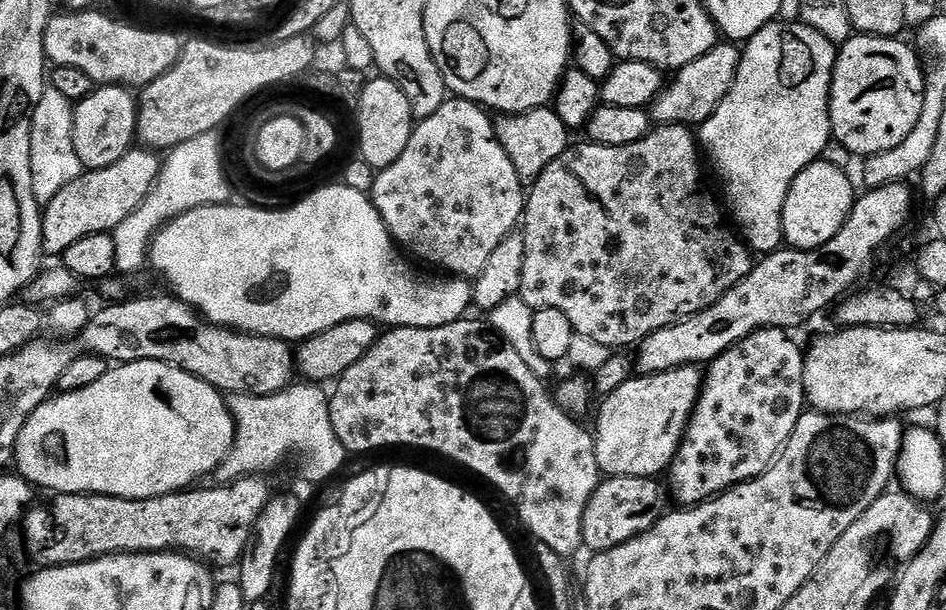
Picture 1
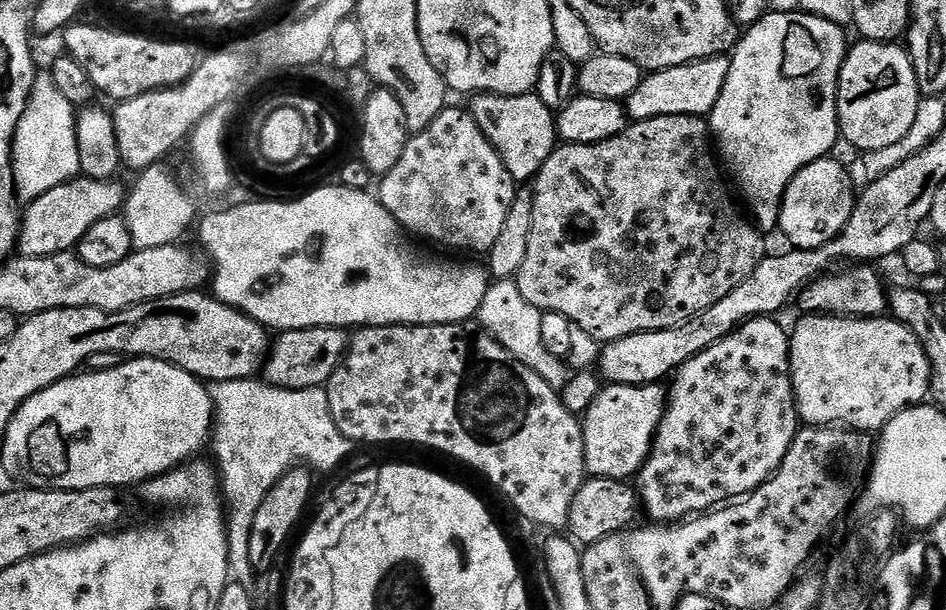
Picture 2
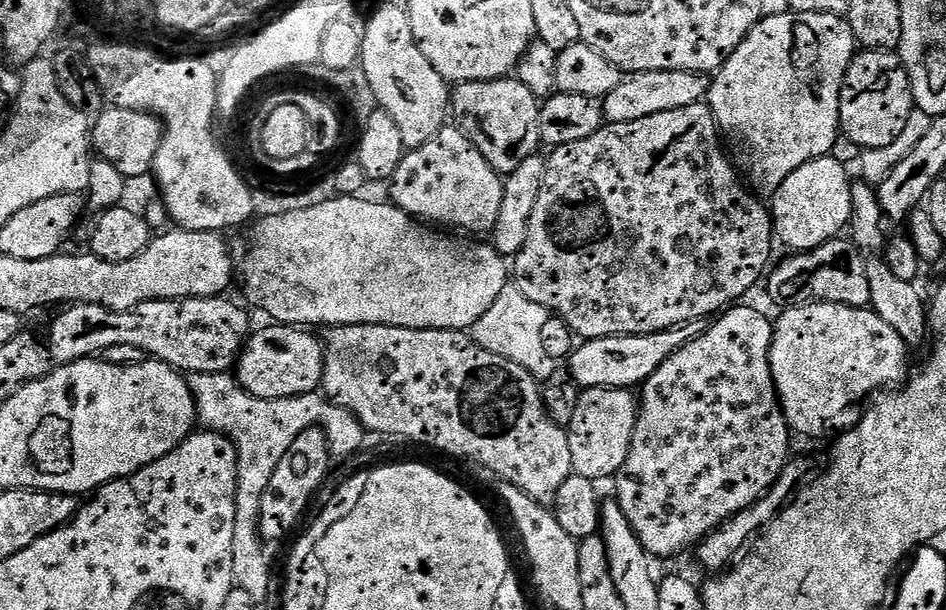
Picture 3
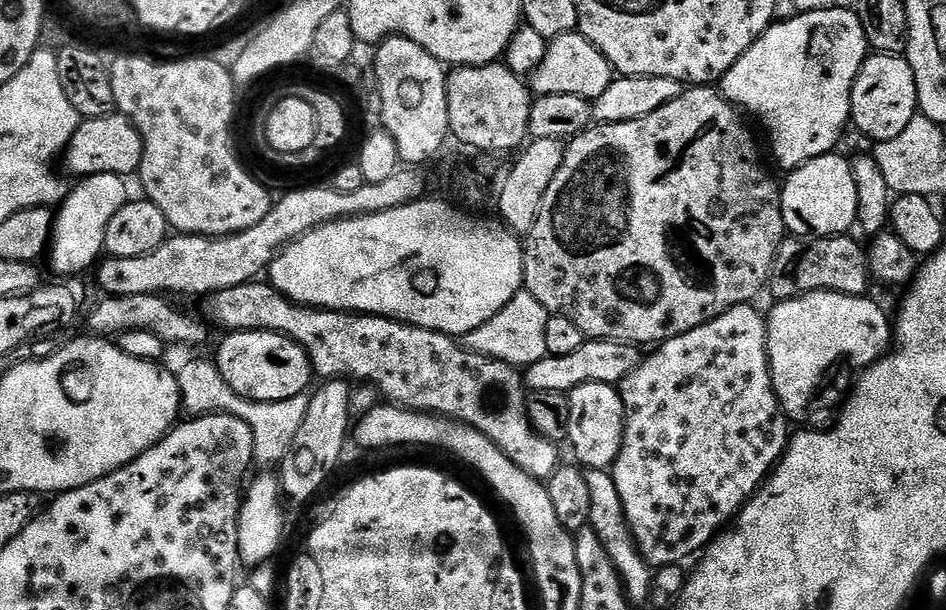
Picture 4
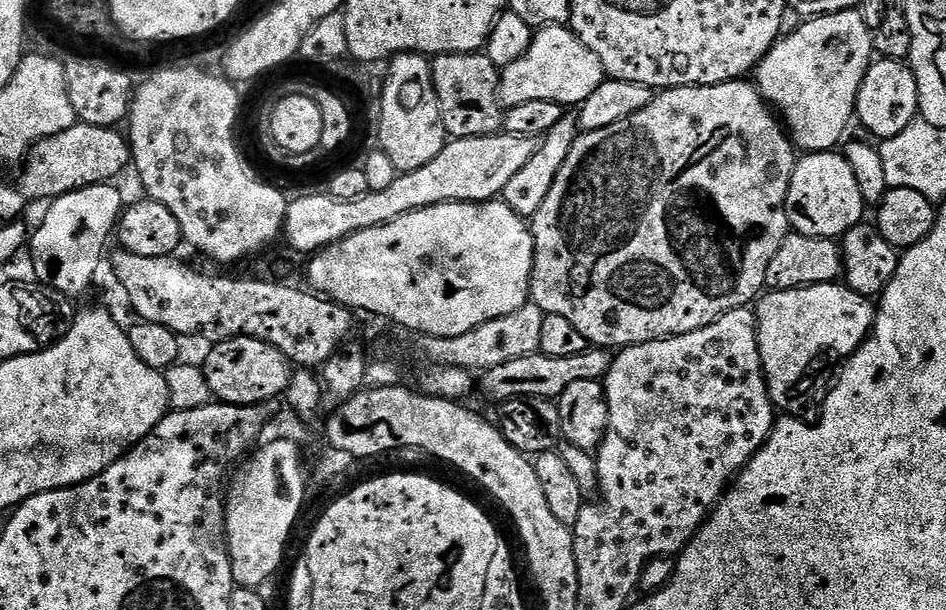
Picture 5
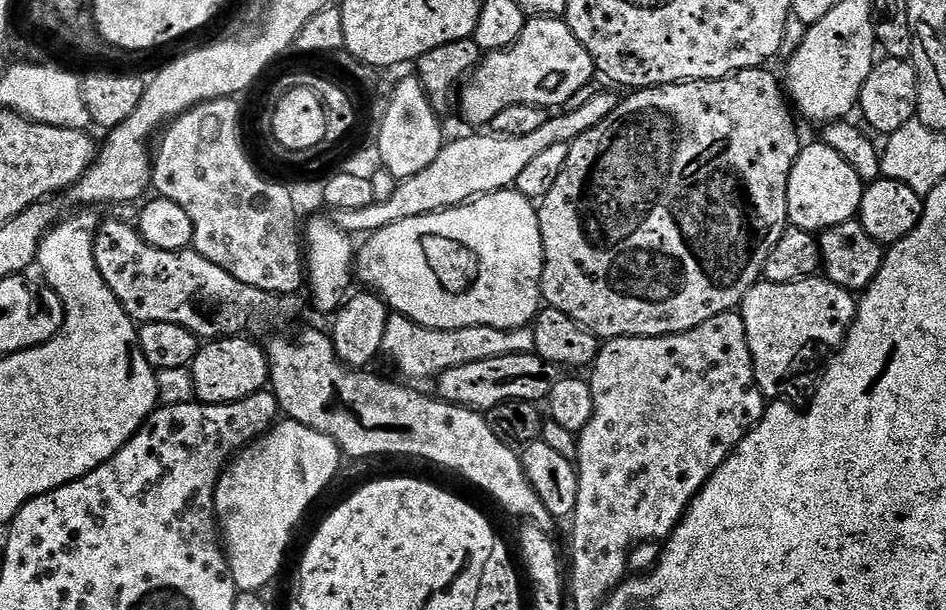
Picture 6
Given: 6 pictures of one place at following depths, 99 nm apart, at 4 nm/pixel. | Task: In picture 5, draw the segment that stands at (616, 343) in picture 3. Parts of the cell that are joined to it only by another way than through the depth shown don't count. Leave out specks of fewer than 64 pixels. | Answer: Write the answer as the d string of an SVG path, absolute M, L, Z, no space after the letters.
M589 346L582 354L574 354L570 358L550 358L543 354L514 358L483 373L484 392L495 402L513 400L519 396L559 398L566 386L571 386L573 382L603 381L611 365L612 356L605 349L595 346Z

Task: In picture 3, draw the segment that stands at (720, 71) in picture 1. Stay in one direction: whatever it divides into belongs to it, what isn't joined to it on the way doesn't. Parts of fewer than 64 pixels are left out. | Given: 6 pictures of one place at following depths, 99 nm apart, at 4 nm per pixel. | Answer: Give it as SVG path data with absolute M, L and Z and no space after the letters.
M658 70L634 72L625 75L610 94L603 97L604 118L609 124L638 122L638 118L650 118L650 114L666 114L666 110L682 110L682 106L694 106L707 97L710 80L702 72L682 70Z

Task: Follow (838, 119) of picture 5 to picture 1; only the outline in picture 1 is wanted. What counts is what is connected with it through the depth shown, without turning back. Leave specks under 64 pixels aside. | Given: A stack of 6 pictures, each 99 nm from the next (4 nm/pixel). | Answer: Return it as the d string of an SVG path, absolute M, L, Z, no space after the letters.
M773 22L768 24L762 30L758 30L758 34L751 36L743 45L740 54L740 65L736 71L734 82L726 94L726 98L722 98L720 105L708 115L707 120L703 124L699 125L698 144L706 157L707 163L708 160L712 163L712 168L716 171L716 176L720 179L721 186L724 187L725 201L723 200L723 203L726 205L726 208L726 203L728 203L729 209L727 208L727 211L730 213L731 223L738 229L739 235L753 253L767 254L775 252L785 243L782 214L784 213L786 194L790 190L794 178L798 178L800 171L821 159L825 155L824 151L827 150L828 143L830 145L833 143L834 137L832 134L832 119L828 109L828 97L832 94L832 71L836 65L837 51L837 45L831 44L826 37L818 34L818 30L814 30L805 24L799 22Z

